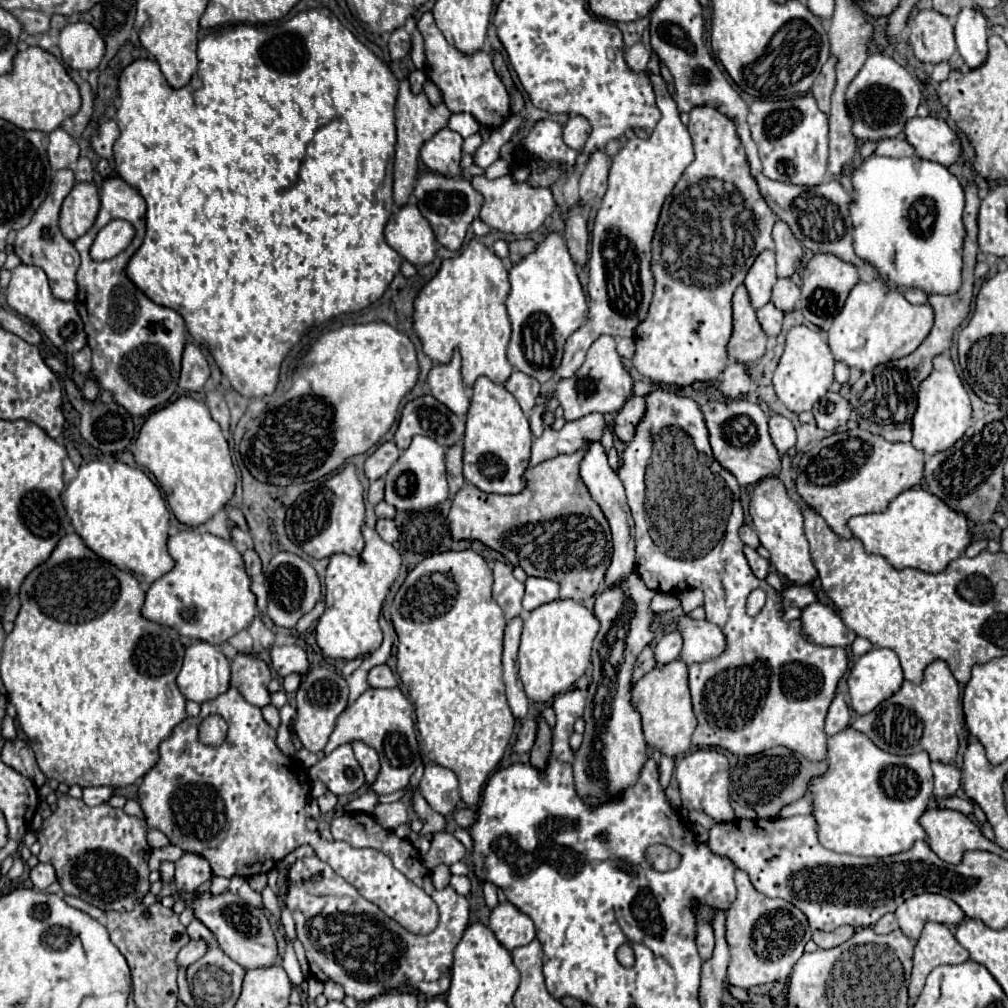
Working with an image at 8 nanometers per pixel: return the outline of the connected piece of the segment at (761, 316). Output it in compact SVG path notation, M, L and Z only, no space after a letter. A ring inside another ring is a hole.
M769 301L767 305L763 305L761 309L757 309L757 319L763 327L763 331L769 337L777 337L781 331L781 321L783 321L783 313Z

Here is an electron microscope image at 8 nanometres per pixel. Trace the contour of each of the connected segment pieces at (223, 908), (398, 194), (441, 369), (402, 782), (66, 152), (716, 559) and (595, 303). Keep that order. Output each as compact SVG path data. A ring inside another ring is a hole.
M179 891L173 895L177 901L189 901L189 907L193 915L217 937L219 947L241 967L253 969L253 967L267 967L279 961L277 957L277 943L273 937L273 929L265 913L257 907L249 907L245 899L239 895L225 891L219 895L213 895L211 891L195 893L195 891Z
M403 79L399 83L399 95L395 105L395 123L397 123L397 145L395 145L395 163L393 163L393 197L397 207L405 205L409 201L409 195L413 191L415 175L417 175L417 161L419 161L419 147L429 139L435 131L447 126L451 112L444 103L437 106L431 105L425 97L425 93L413 93L409 87L409 81Z
M455 349L451 361L447 363L437 363L431 367L427 383L431 387L433 397L447 405L455 415L463 417L469 409L469 399L467 399L467 387L461 377L461 357Z
M369 687L355 703L351 703L335 721L335 729L329 737L327 747L323 749L325 755L329 755L333 749L337 749L343 743L363 741L365 745L373 747L381 761L381 773L377 775L377 781L371 785L371 789L379 795L401 791L409 785L409 777L421 763L419 745L415 737L415 723L413 723L413 705L409 699L401 693L399 687L393 689L379 689Z
M55 129L49 135L47 157L49 157L49 163L51 163L51 167L55 171L57 169L65 169L65 167L69 167L69 163L77 161L79 147L77 147L77 143L63 129Z
M653 389L645 397L645 403L645 415L635 429L633 441L625 447L623 463L619 467L619 477L625 485L627 503L635 519L637 571L645 585L655 591L681 593L689 589L703 589L707 621L719 625L727 637L727 649L721 657L707 663L693 663L689 667L693 711L699 719L693 733L693 745L729 749L737 757L783 745L803 757L809 757L811 761L821 761L827 755L827 737L823 731L827 707L837 689L837 681L847 671L845 649L809 643L801 635L801 621L787 623L781 619L783 605L779 601L779 593L765 581L753 577L753 571L743 555L743 541L737 533L743 525L739 483L733 473L721 467L713 457L701 407L693 399L663 389ZM757 587L767 593L767 603L759 615L749 617L745 613L745 601Z
M647 71L655 89L661 121L649 139L631 137L611 159L609 187L601 199L589 253L589 317L565 343L561 365L555 369L555 379L573 377L583 365L585 353L599 335L633 337L635 327L647 317L653 273L651 273L651 239L665 197L673 191L683 169L693 161L693 145L687 127L679 119L675 97L669 93L667 81L661 75Z

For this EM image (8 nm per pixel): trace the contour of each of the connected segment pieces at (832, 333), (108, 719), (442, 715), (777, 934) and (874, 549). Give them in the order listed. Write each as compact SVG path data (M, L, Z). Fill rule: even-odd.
M875 277L869 283L859 281L851 289L845 307L829 329L827 339L835 359L845 361L853 369L865 371L913 353L929 335L931 327L933 307L929 303L911 305L895 285L887 283L883 277Z
M77 533L65 535L59 539L57 547L53 549L51 557L41 563L37 569L33 569L33 573L29 573L29 577L25 579L25 583L21 585L19 591L21 597L21 611L15 619L15 627L13 631L7 635L5 639L5 647L3 647L3 657L1 657L1 677L9 695L9 701L15 705L17 709L17 719L19 725L35 753L37 765L41 769L41 773L45 775L47 781L55 779L59 783L67 783L71 785L79 785L79 787L125 787L125 785L133 785L137 779L141 779L149 769L153 769L159 761L159 743L165 741L173 729L187 719L185 713L185 695L179 691L175 679L177 673L181 671L183 665L183 655L185 655L185 645L177 639L171 639L167 635L167 631L145 619L141 615L141 607L145 601L145 593L139 587L139 581L133 577L133 573L129 571L121 571L115 565L111 565L109 561L101 559L99 555L95 555Z
M447 551L425 557L407 575L391 605L391 621L399 637L397 673L415 705L423 754L457 775L459 793L467 807L477 807L485 781L497 769L515 731L515 717L505 699L501 679L505 615L491 597L491 585L491 569L477 551Z
M735 871L735 885L737 899L727 909L727 943L731 953L731 963L727 969L729 983L749 989L753 985L787 979L813 933L807 917L793 903L785 899L771 899L759 893L751 885L745 871Z
M907 489L889 503L887 511L851 517L849 527L867 553L883 555L895 569L913 567L925 573L941 573L973 541L967 515L951 509L927 489Z

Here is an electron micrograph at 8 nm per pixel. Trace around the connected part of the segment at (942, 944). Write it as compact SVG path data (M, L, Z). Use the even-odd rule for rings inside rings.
M927 923L913 951L913 973L909 983L909 1001L913 1003L921 993L927 975L939 965L957 965L969 959L967 949L963 949L953 933L941 923Z

